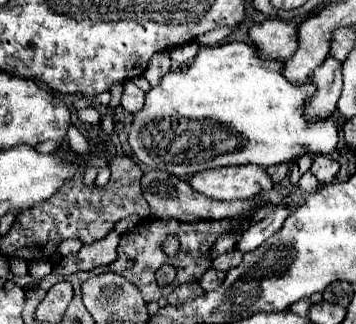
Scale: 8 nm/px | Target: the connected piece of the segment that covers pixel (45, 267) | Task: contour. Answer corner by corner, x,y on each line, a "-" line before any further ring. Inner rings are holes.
34,261
34,263
30,263
30,275
36,277
36,279
48,277
52,273
52,269
54,269
52,261

